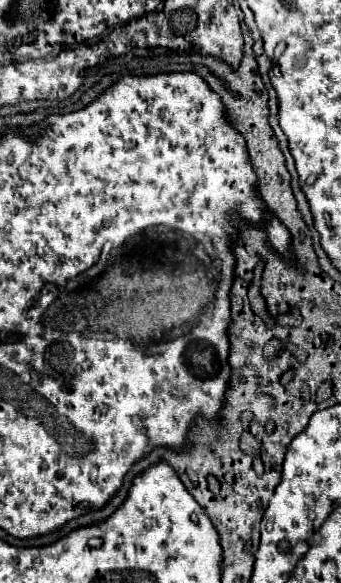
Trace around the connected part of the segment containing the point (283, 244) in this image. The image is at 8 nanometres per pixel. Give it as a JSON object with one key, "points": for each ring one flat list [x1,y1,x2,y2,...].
{"points":[[272,219,268,223,268,235,270,235,270,245,276,249,276,251,288,251,290,247,290,233,286,231,286,227,278,221,278,219]]}

